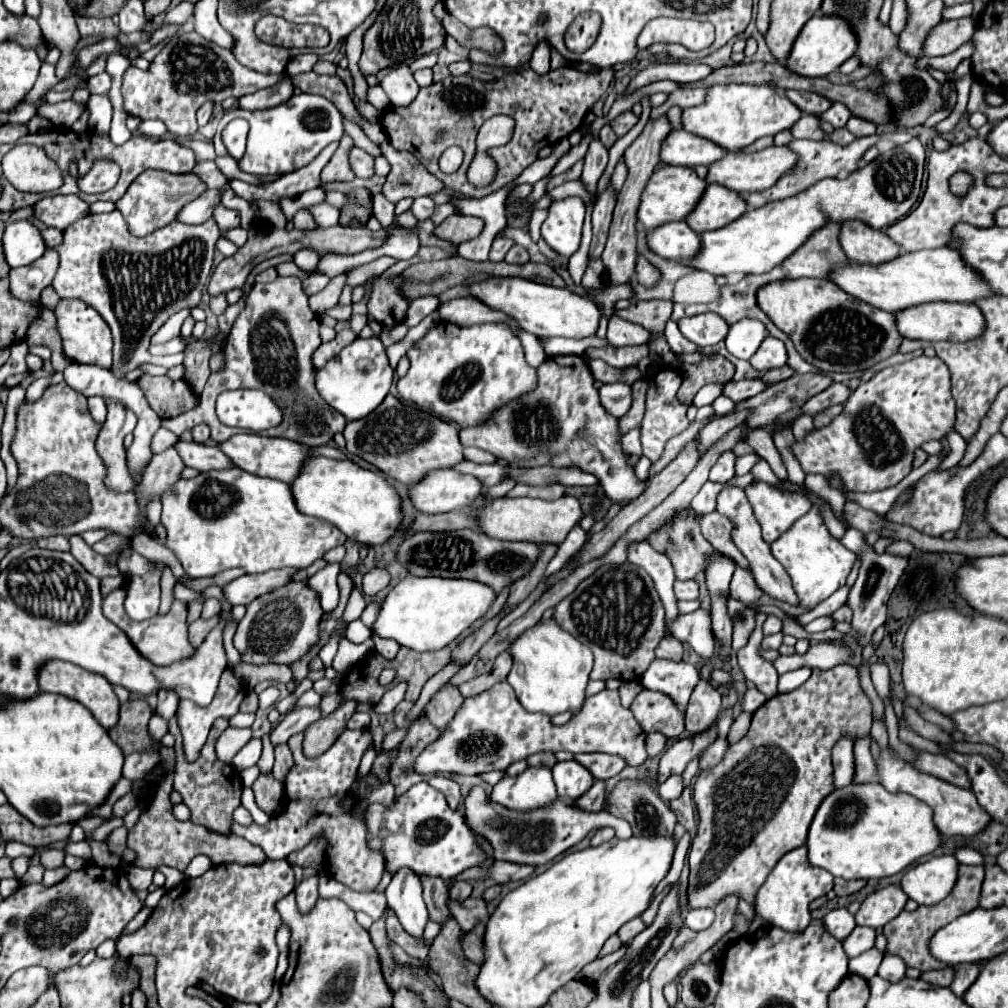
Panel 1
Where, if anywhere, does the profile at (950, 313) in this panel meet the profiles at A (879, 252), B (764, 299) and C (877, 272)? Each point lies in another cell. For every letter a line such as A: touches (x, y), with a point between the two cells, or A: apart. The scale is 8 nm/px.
A: apart
B: touches (896, 326)
C: touches (933, 301)

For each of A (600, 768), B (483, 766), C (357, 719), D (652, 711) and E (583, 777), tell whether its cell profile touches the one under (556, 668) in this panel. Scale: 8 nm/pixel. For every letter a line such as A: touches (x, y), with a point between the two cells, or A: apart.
A: apart
B: touches (521, 703)
C: apart
D: apart
E: apart

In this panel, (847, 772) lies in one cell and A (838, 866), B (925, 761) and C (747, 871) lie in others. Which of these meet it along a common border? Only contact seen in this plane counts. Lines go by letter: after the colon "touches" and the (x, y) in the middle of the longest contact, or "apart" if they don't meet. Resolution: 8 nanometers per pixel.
A: touches (843, 786)
B: apart
C: touches (831, 759)

